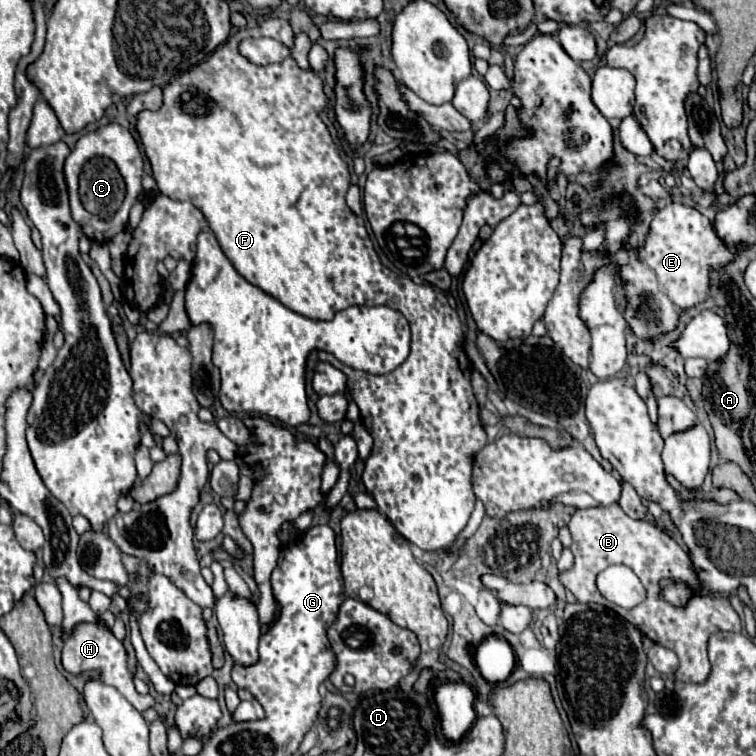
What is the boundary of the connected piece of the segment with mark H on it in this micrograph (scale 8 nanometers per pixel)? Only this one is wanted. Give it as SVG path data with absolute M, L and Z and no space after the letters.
M82 623L76 627L74 635L64 643L62 665L70 673L96 673L106 685L116 687L132 703L132 707L140 713L156 705L152 695L138 695L136 693L132 677L130 677L128 667L126 667L126 651L124 651L122 643L108 629L104 629L100 623L90 623L90 625Z

